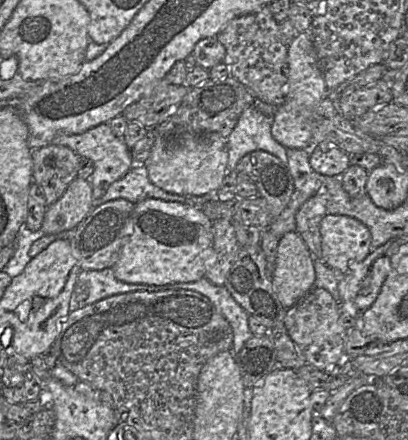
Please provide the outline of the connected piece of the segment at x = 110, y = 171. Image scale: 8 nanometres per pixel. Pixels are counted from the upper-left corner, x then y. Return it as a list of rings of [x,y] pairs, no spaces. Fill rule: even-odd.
[[[109,123],[100,124],[80,134],[59,134],[51,144],[66,146],[92,163],[94,169],[87,180],[92,186],[93,200],[101,198],[113,182],[122,178],[133,167],[130,149],[122,138],[112,133]]]

